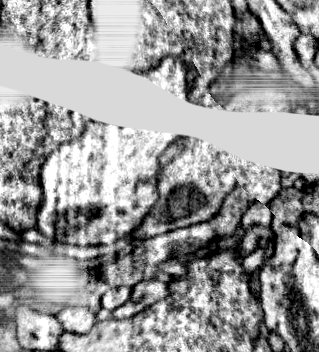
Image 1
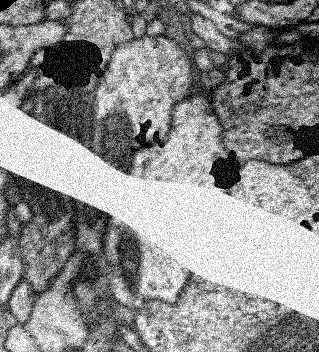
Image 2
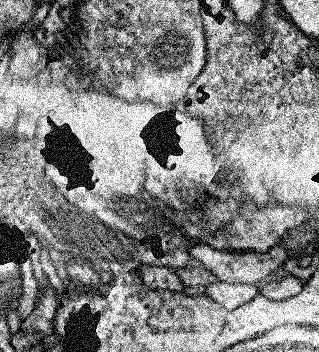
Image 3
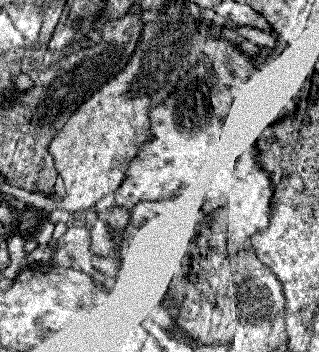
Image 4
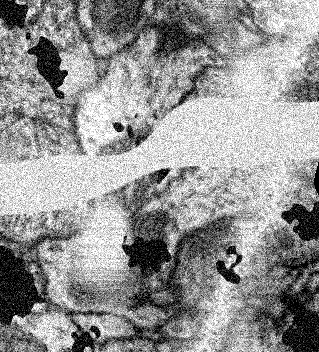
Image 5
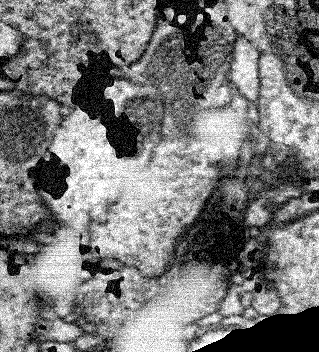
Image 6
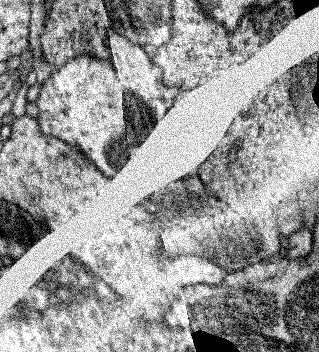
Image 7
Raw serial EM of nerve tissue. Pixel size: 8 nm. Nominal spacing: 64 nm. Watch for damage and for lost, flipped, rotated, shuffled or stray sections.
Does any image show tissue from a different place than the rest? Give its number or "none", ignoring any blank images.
none

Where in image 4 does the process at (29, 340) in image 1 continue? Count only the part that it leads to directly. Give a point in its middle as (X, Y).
(240, 13)

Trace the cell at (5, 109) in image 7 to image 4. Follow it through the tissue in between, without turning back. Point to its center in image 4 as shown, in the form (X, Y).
(58, 214)

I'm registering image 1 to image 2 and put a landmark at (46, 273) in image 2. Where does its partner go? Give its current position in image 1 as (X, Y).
(127, 271)

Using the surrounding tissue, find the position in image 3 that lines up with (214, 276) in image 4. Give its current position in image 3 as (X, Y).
(128, 37)

